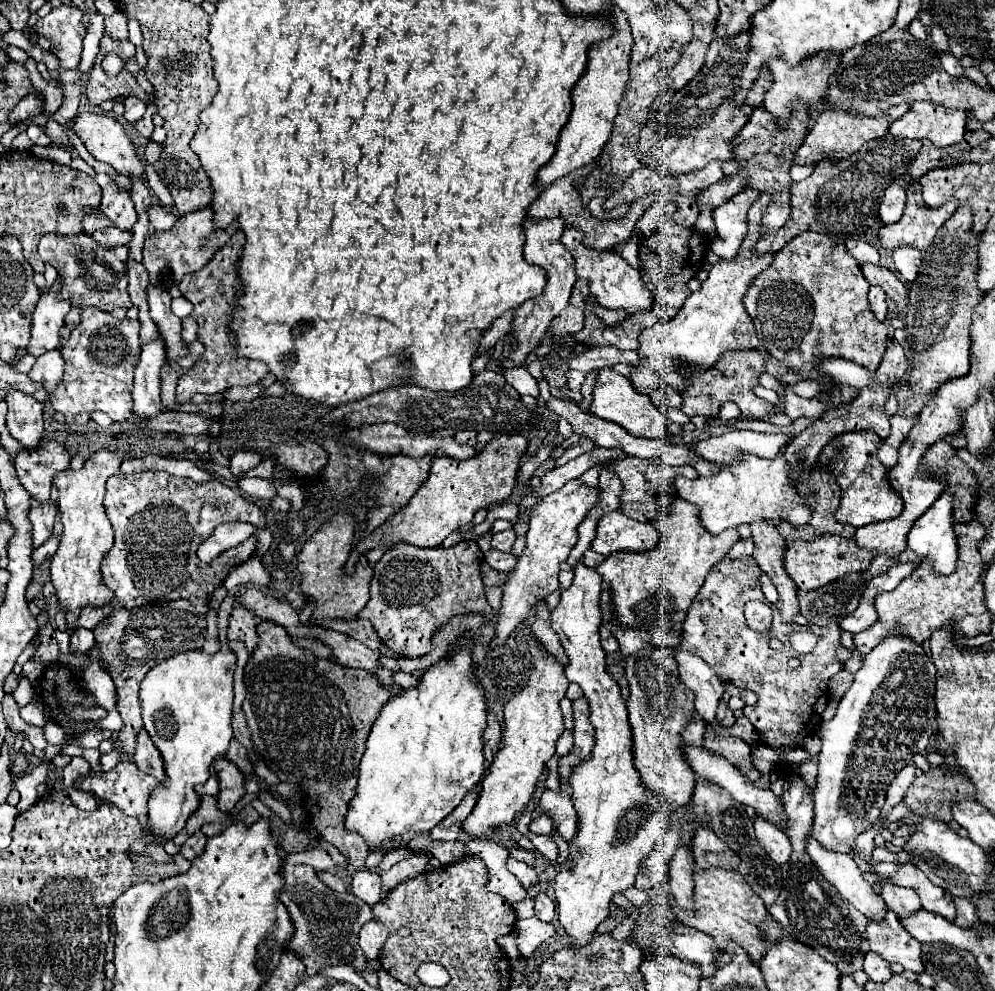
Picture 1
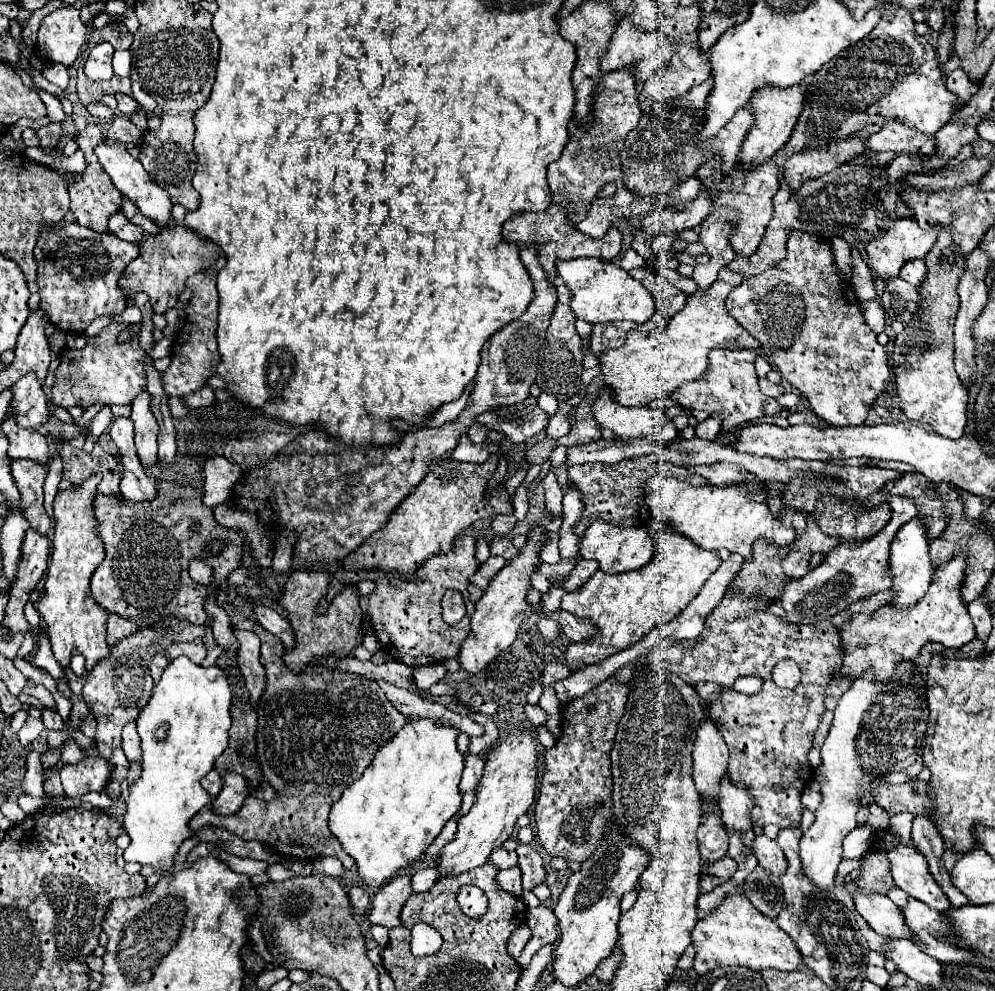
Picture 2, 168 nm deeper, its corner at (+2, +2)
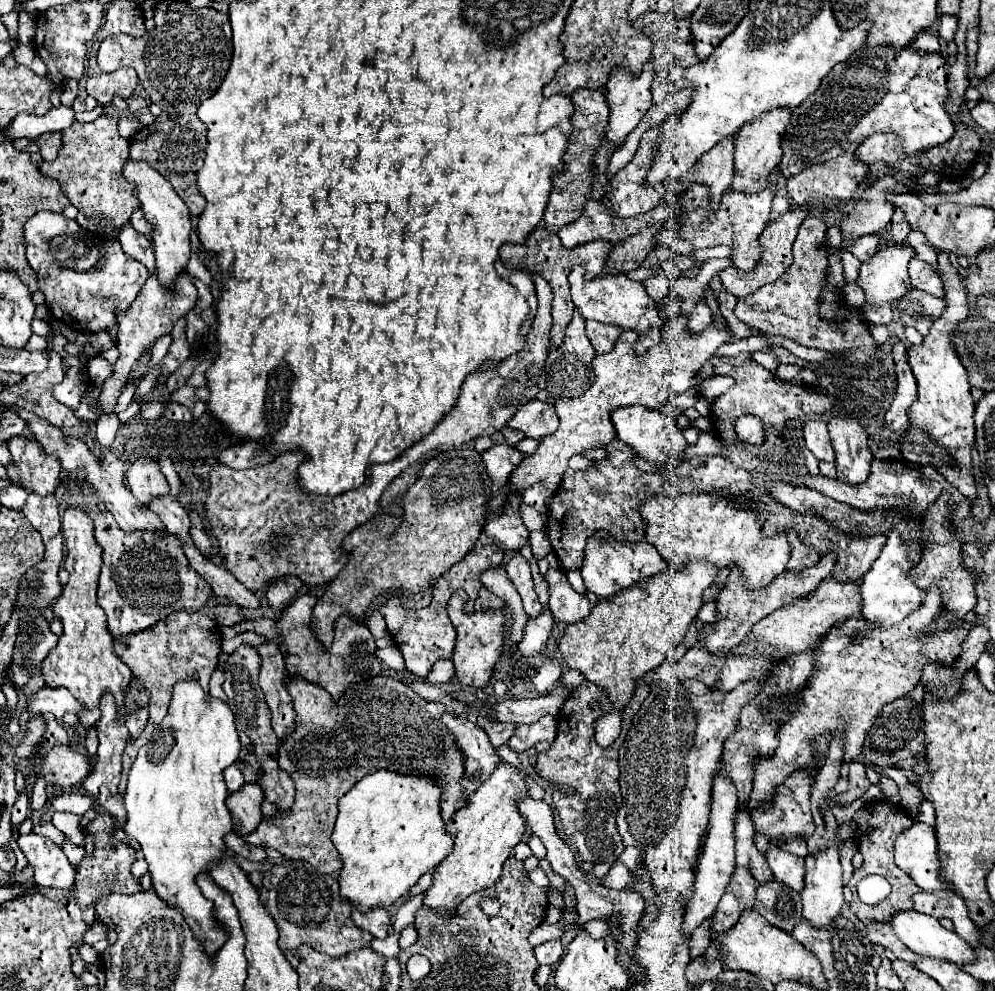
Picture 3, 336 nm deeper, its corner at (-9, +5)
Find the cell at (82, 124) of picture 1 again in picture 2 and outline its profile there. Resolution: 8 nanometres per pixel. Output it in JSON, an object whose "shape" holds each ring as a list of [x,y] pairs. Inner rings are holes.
{"shape":[[[104,140],[100,146],[96,146],[94,152],[96,152],[98,162],[102,164],[104,172],[110,176],[112,184],[116,186],[116,190],[122,196],[126,196],[130,202],[134,202],[144,216],[148,216],[152,222],[156,222],[156,226],[160,226],[160,228],[168,226],[168,222],[170,222],[170,210],[172,210],[172,202],[168,198],[168,192],[150,180],[150,176],[144,170],[144,166],[136,158],[130,156],[128,148],[124,144],[120,144],[120,142]]]}

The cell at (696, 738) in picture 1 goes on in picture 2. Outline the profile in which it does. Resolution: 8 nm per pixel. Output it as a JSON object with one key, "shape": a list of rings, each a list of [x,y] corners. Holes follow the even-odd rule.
{"shape":[[[756,866],[744,882],[746,898],[770,920],[776,920],[784,906],[784,892],[780,886],[780,878]]]}

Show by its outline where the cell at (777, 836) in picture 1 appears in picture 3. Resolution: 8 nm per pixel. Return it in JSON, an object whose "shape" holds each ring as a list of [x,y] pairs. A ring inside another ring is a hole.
{"shape":[[[769,841],[765,851],[767,863],[773,871],[773,877],[781,883],[793,887],[795,891],[803,889],[803,877],[805,877],[805,861],[793,853],[783,851],[779,845]]]}

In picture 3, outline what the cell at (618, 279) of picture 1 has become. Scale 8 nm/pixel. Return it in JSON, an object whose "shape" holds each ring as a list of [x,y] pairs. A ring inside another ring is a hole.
{"shape":[[[575,265],[569,273],[569,285],[571,285],[571,297],[575,307],[585,319],[595,319],[601,323],[613,323],[623,329],[635,329],[643,331],[647,337],[637,343],[637,353],[647,351],[651,345],[657,345],[661,341],[661,327],[663,321],[657,315],[657,305],[645,291],[645,285],[641,281],[629,279],[625,273],[617,275],[599,275],[591,281],[585,279],[585,267]]]}

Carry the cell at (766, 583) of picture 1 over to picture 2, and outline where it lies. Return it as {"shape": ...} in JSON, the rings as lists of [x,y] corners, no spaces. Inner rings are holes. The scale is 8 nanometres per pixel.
{"shape":[[[654,476],[644,486],[644,502],[650,506],[650,514],[654,518],[648,528],[650,536],[654,536],[660,530],[658,524],[662,524],[678,534],[684,534],[704,550],[716,552],[726,548],[730,552],[738,552],[745,559],[751,559],[752,544],[756,540],[766,540],[772,546],[784,548],[790,546],[796,536],[792,528],[782,526],[782,522],[770,514],[766,502],[750,500],[746,490],[736,486],[690,486],[676,478]]]}

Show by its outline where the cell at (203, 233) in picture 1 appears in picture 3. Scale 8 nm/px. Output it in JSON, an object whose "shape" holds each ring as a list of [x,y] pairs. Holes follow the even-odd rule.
{"shape":[[[153,271],[147,279],[147,283],[143,285],[143,289],[139,291],[137,299],[117,315],[117,321],[119,321],[119,335],[117,335],[117,347],[121,351],[117,363],[115,363],[115,371],[113,375],[105,381],[103,385],[103,391],[101,391],[101,397],[97,399],[97,405],[103,409],[103,413],[111,413],[115,403],[117,403],[117,397],[119,397],[119,389],[121,385],[127,381],[129,377],[129,371],[133,367],[133,363],[139,359],[139,355],[143,355],[143,351],[151,349],[153,343],[161,337],[161,335],[167,335],[171,333],[173,325],[177,323],[179,317],[187,315],[193,305],[197,303],[197,289],[193,285],[195,277],[189,275],[187,271],[179,273],[175,277],[175,283],[173,287],[163,287],[157,279],[157,273]]]}

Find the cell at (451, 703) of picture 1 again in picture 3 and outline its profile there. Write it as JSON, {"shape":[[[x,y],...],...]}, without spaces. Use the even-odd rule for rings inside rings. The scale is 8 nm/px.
{"shape":[[[381,769],[361,779],[353,789],[347,791],[347,795],[339,799],[339,815],[333,831],[333,845],[337,847],[343,859],[343,869],[337,881],[341,885],[341,893],[345,899],[349,899],[361,911],[367,911],[377,905],[393,905],[419,881],[423,873],[437,867],[451,853],[455,835],[447,831],[447,825],[441,817],[441,797],[443,787],[431,775],[403,775],[389,769]]]}

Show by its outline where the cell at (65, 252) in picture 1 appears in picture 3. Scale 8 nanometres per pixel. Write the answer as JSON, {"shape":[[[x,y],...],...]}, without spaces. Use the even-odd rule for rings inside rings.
{"shape":[[[35,213],[25,223],[25,243],[27,261],[39,275],[39,289],[45,293],[45,303],[49,305],[51,313],[69,327],[71,323],[81,323],[81,327],[91,333],[111,329],[117,319],[117,309],[125,310],[129,307],[149,276],[143,263],[123,253],[117,239],[95,237],[89,231],[83,231],[75,219],[67,219],[61,213]]]}

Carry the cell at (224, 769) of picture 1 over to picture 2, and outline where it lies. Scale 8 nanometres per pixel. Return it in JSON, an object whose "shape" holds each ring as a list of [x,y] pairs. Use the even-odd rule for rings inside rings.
{"shape":[[[228,772],[222,778],[222,782],[224,782],[222,792],[212,800],[212,812],[214,814],[236,814],[248,797],[248,782],[244,776],[236,772]]]}

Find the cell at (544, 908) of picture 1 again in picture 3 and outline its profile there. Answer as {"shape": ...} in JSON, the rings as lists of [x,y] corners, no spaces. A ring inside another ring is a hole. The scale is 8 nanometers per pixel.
{"shape":[[[551,939],[535,947],[535,957],[541,965],[555,965],[561,959],[561,955],[563,955],[561,939]]]}

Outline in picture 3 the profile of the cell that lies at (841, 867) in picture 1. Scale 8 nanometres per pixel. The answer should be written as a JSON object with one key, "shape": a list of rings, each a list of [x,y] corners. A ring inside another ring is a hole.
{"shape":[[[915,909],[911,911],[897,911],[891,915],[889,919],[889,925],[895,929],[895,935],[911,949],[915,951],[917,955],[923,955],[923,957],[937,957],[937,959],[947,959],[951,963],[971,963],[975,959],[975,953],[973,953],[973,947],[963,941],[955,931],[947,931],[935,917],[931,915],[925,915],[925,913],[919,913]]]}

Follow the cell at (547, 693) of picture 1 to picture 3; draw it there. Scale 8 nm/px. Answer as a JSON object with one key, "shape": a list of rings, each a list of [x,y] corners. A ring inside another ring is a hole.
{"shape":[[[499,763],[493,775],[471,795],[471,807],[463,807],[449,819],[447,825],[455,835],[455,845],[437,867],[433,885],[425,891],[425,905],[447,915],[467,895],[491,887],[499,879],[509,851],[523,839],[525,833],[525,819],[517,807],[517,801],[525,795],[529,795],[527,775],[521,775],[519,767],[511,763]]]}

